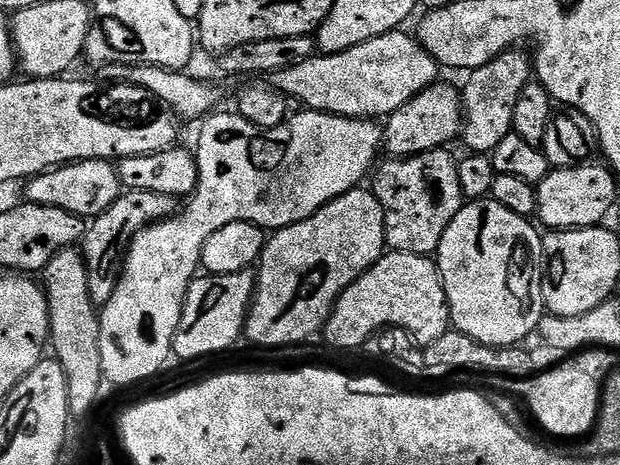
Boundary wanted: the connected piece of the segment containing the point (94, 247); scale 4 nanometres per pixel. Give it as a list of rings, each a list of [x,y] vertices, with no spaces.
[[[124,190],[109,210],[90,220],[81,240],[81,252],[88,271],[89,297],[96,308],[103,308],[109,297],[113,297],[113,289],[117,289],[119,284],[123,260],[131,246],[132,237],[151,223],[170,219],[180,207],[180,200],[169,193]]]

